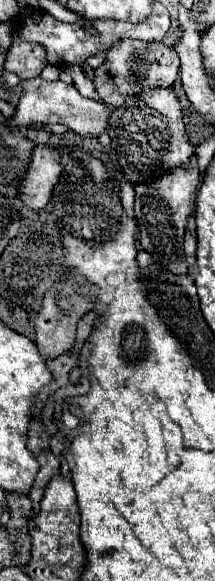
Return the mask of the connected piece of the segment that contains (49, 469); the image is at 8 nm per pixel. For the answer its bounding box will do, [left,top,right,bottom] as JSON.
[29,449,60,517]

